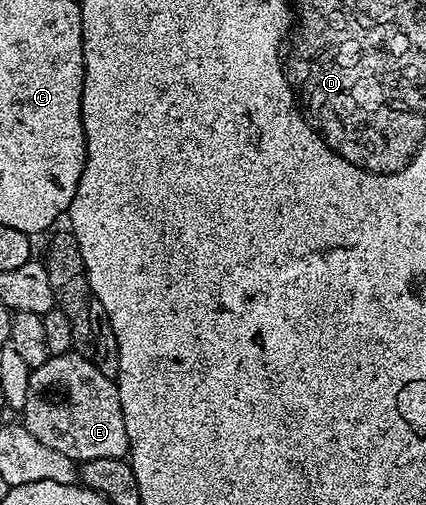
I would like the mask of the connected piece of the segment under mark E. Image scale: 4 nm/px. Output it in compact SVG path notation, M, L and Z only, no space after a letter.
M69 352L66 354L54 354L48 357L46 364L42 364L36 370L32 371L30 376L30 384L26 392L26 404L22 411L22 425L25 430L30 432L30 436L34 436L34 440L38 440L42 444L46 444L46 448L54 448L58 452L62 452L62 456L70 456L70 460L74 463L82 463L86 460L103 460L105 456L111 458L128 458L128 437L126 436L126 420L122 420L122 400L120 399L120 390L116 387L113 379L102 376L102 372L98 372L96 363L91 357Z

